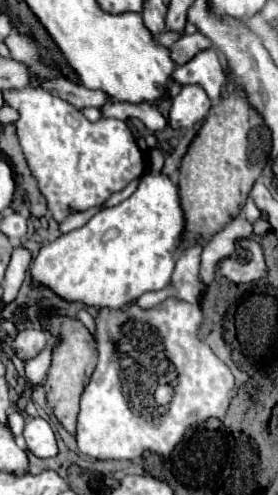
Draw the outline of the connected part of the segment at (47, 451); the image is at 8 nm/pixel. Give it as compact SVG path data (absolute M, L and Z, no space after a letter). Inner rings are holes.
M31 417L25 423L23 437L27 441L29 451L35 453L37 457L47 459L47 457L55 457L57 455L57 441L55 441L55 435L53 435L51 425L45 419Z

